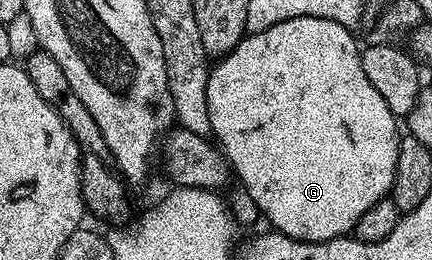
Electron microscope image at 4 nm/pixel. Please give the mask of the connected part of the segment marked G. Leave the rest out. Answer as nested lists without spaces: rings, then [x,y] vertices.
[[[297,17],[284,19],[284,23],[276,23],[259,33],[247,32],[242,41],[231,53],[219,57],[213,62],[207,75],[207,103],[210,133],[217,142],[226,160],[230,163],[233,176],[242,180],[241,188],[261,209],[261,216],[270,220],[275,230],[294,237],[298,241],[331,241],[337,237],[345,237],[353,230],[354,225],[376,203],[387,200],[390,188],[396,175],[396,155],[400,140],[400,125],[388,111],[388,103],[376,92],[376,87],[364,75],[360,45],[354,42],[355,34],[332,19],[319,17]]]

